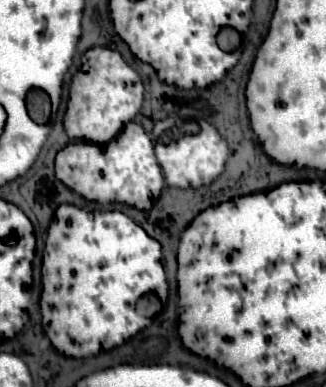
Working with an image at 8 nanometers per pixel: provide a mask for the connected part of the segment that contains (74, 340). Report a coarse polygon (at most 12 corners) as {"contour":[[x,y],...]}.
{"contour":[[61,204],[41,322],[71,358],[121,346],[167,298],[161,244]]}

